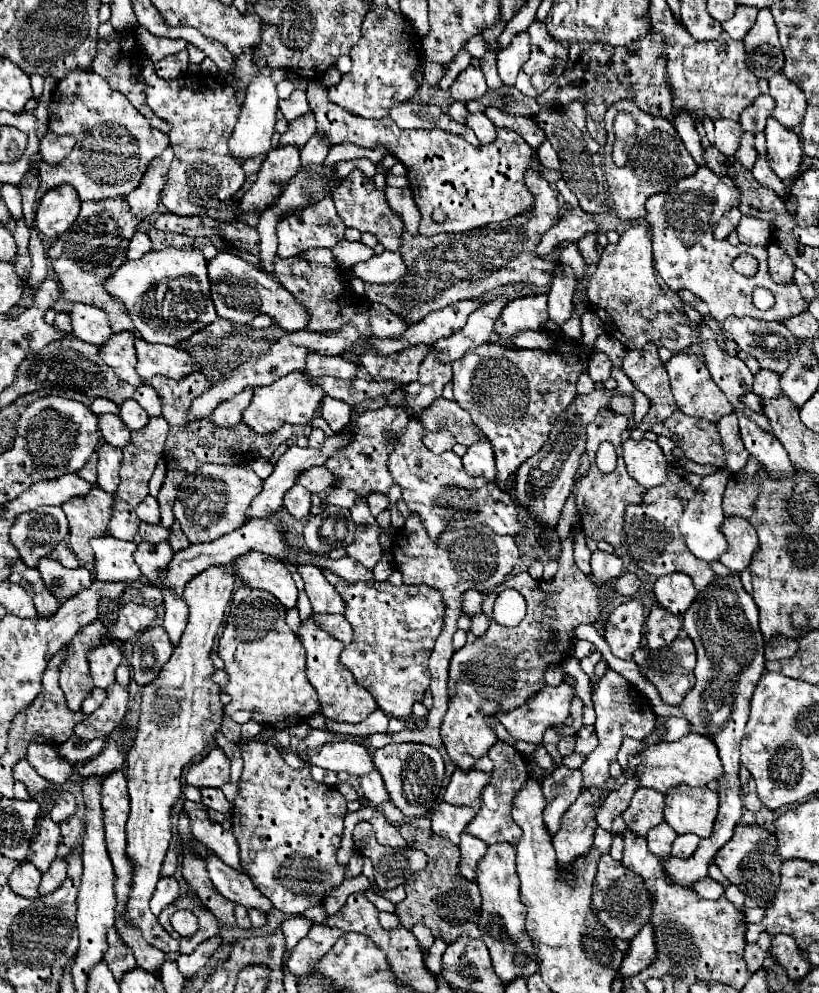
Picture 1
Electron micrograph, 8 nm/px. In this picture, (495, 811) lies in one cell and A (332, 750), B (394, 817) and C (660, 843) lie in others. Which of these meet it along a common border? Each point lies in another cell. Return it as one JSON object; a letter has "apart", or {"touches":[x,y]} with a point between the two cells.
{"A":"apart","B":"apart","C":"apart"}

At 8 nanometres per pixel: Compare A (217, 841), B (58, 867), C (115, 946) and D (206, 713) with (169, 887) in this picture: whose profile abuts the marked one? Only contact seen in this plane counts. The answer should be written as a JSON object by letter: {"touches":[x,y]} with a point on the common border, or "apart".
{"A":"apart","B":"apart","C":"apart","D":{"touches":[151,897]}}

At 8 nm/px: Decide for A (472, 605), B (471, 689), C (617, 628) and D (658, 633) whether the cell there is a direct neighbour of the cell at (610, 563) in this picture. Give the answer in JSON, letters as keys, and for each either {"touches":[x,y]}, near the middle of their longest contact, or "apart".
{"A":"apart","B":{"touches":[597,581]},"C":"apart","D":"apart"}

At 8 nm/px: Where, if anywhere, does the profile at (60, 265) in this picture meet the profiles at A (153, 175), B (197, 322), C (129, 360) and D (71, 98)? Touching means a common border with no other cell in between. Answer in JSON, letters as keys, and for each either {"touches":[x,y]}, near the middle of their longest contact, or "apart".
{"A":{"touches":[131,209]},"B":{"touches":[116,299]},"C":{"touches":[123,331]},"D":{"touches":[103,198]}}

